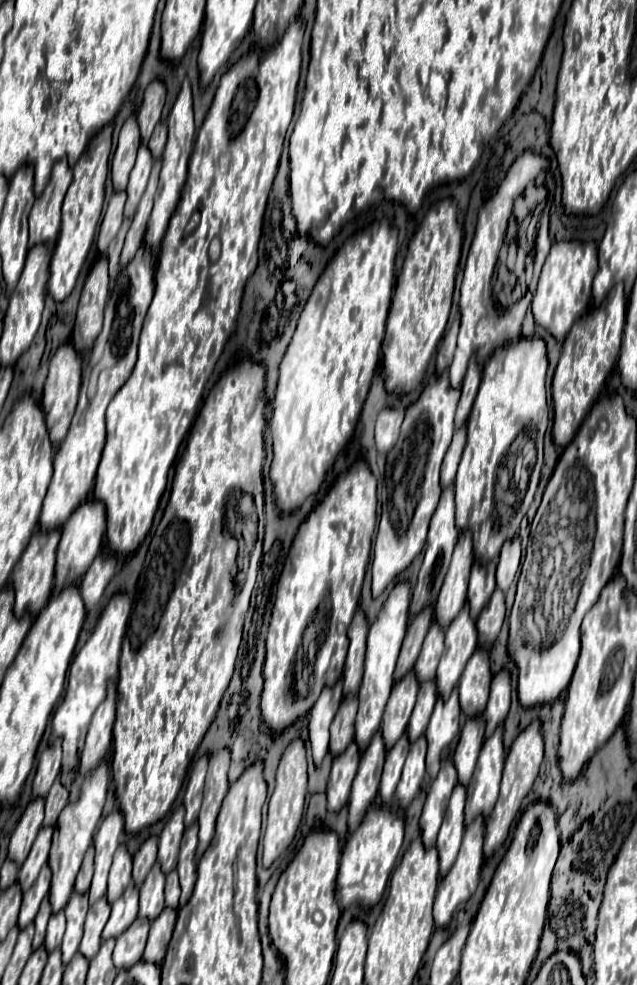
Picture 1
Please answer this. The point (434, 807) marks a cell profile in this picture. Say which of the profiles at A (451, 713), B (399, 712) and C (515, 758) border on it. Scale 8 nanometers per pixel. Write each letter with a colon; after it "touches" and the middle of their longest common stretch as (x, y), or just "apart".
A: touches (439, 769)
B: apart
C: apart

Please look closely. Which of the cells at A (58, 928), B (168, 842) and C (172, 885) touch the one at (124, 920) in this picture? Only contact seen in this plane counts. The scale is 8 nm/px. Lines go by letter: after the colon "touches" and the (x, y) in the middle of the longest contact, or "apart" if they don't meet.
A: apart
B: apart
C: apart

